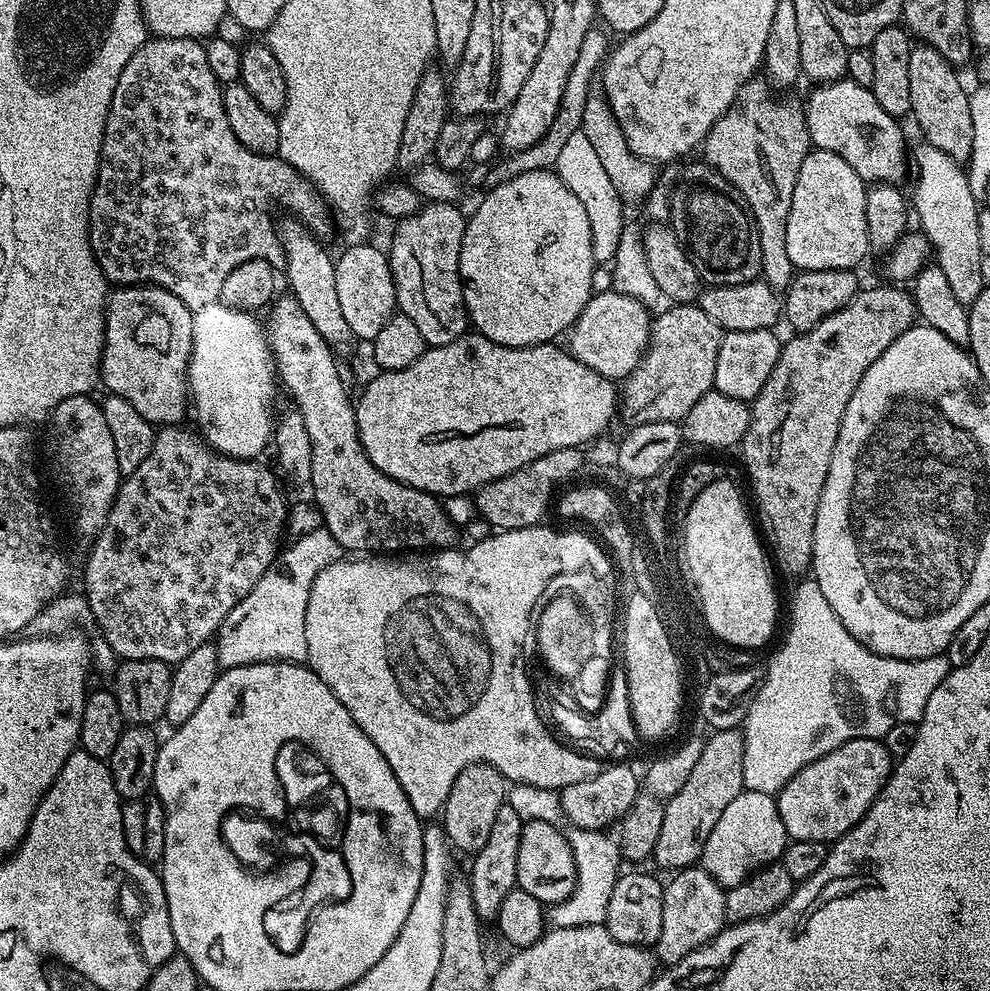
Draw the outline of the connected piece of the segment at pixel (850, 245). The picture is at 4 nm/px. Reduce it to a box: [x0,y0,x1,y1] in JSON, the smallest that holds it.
[786,149,869,272]

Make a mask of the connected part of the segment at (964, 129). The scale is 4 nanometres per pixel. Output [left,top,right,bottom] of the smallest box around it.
[910,42,973,162]

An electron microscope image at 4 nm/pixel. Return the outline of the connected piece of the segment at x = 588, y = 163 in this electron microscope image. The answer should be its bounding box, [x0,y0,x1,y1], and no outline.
[554,128,625,264]

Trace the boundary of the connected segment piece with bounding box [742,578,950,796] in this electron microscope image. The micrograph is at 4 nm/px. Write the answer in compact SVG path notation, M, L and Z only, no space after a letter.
M814 578L801 579L797 584L800 585L793 590L792 601L788 604L788 633L784 636L784 645L773 654L768 673L763 674L759 681L742 724L742 778L745 789L767 796L779 794L798 770L846 742L858 738L879 740L887 737L896 720L900 724L915 725L924 717L930 694L938 690L950 671L947 655L944 654L921 660L899 660L863 648L849 634L846 626L842 626L838 614L830 610L830 602L826 602L826 594L822 594Z

